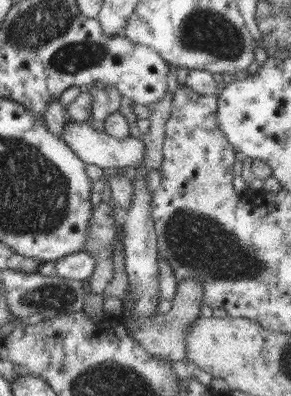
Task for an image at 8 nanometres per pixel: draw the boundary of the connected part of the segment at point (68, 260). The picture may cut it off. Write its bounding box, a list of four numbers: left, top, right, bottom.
[35,252,96,280]

